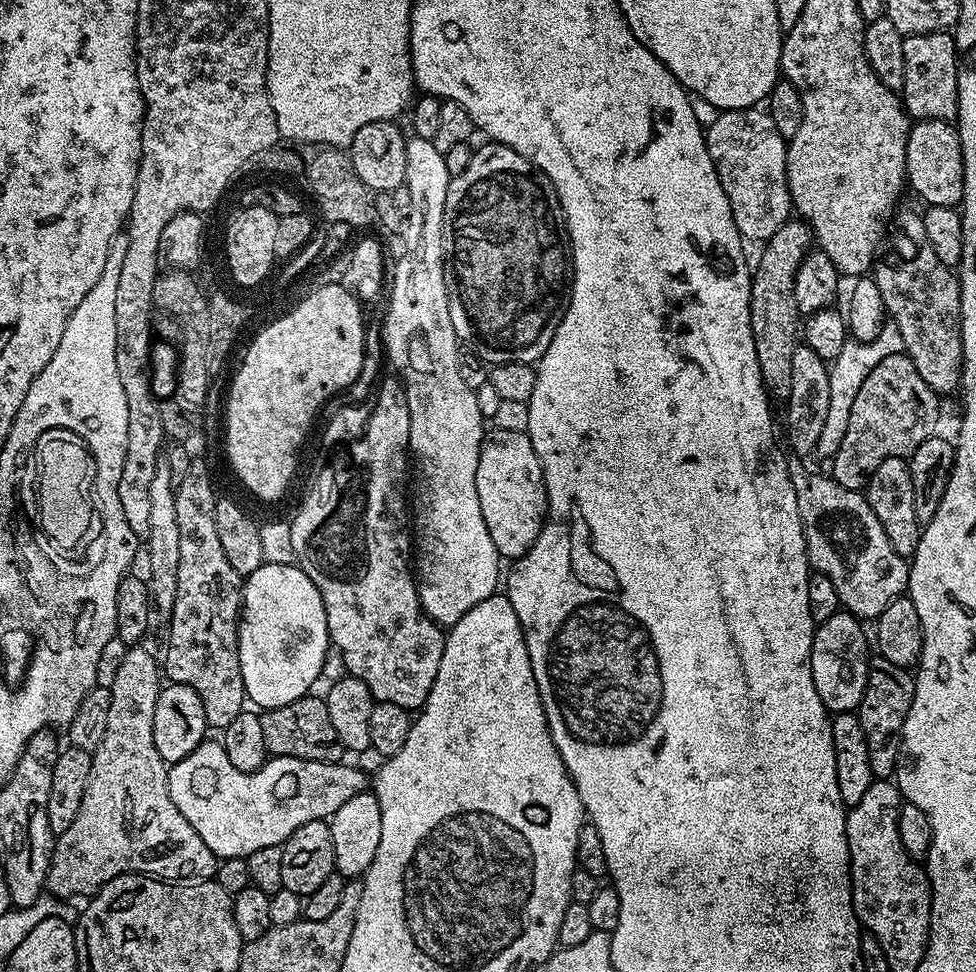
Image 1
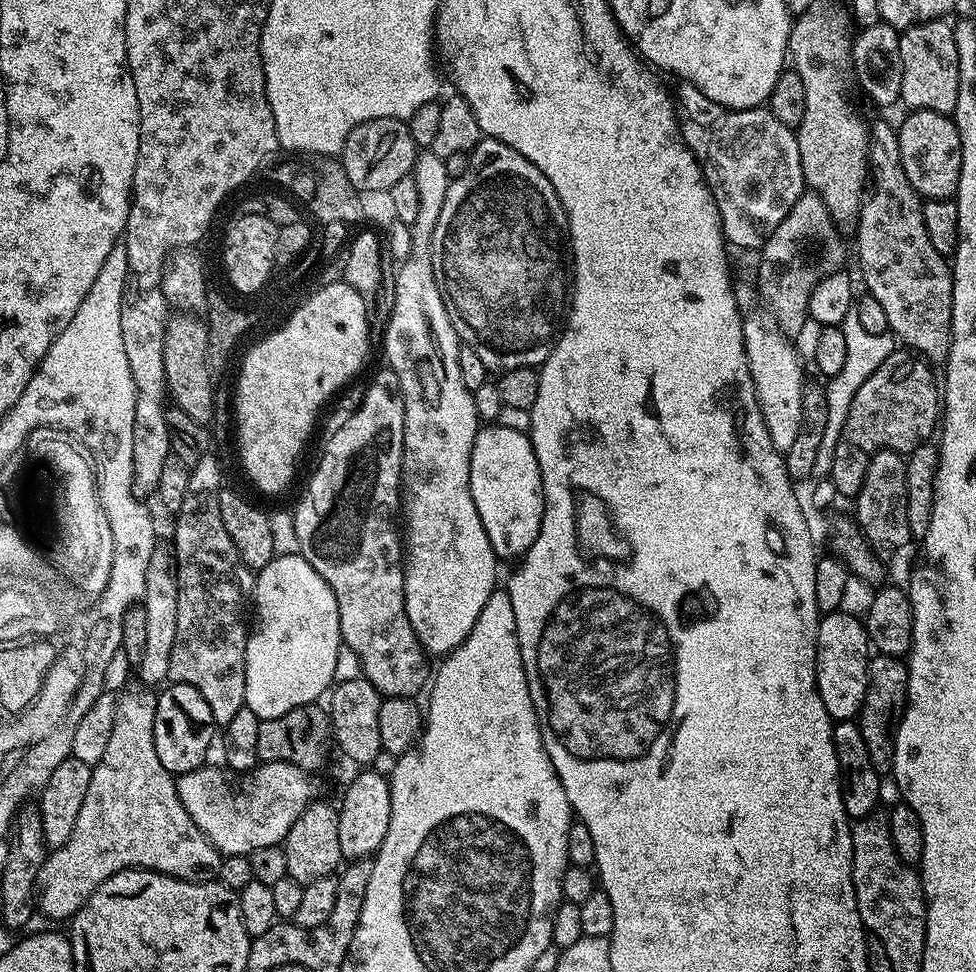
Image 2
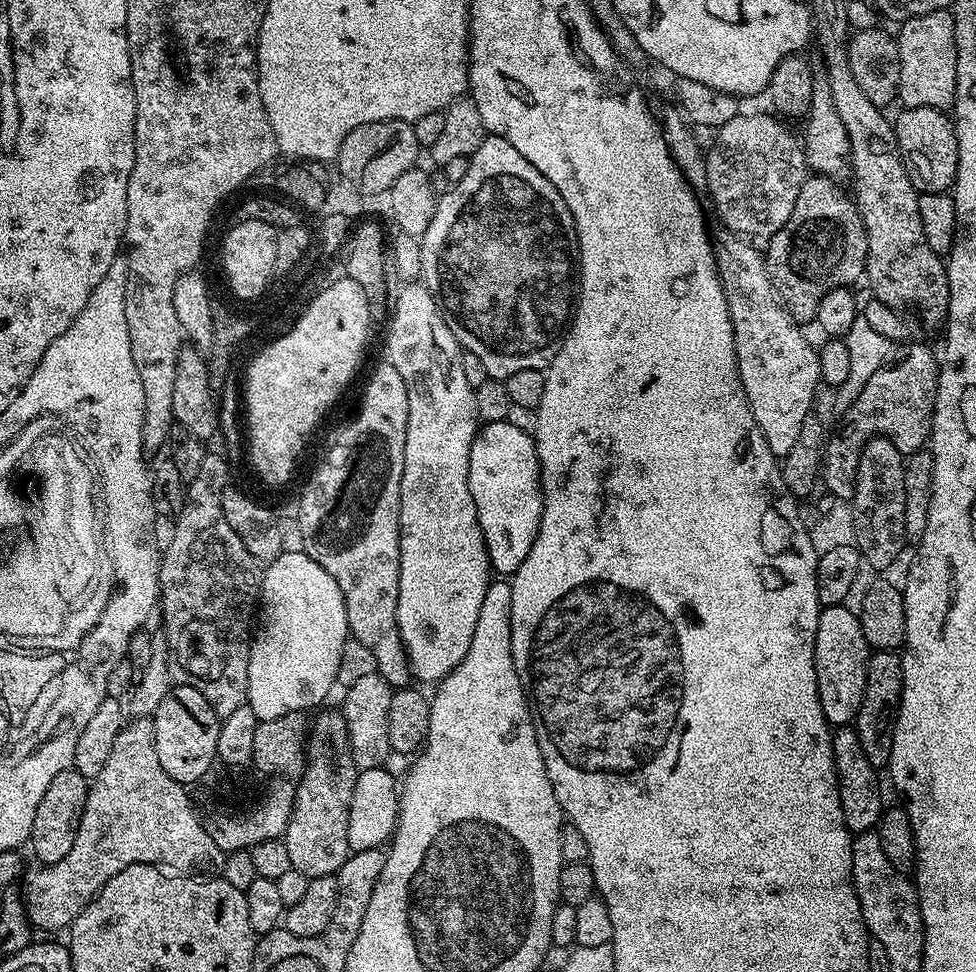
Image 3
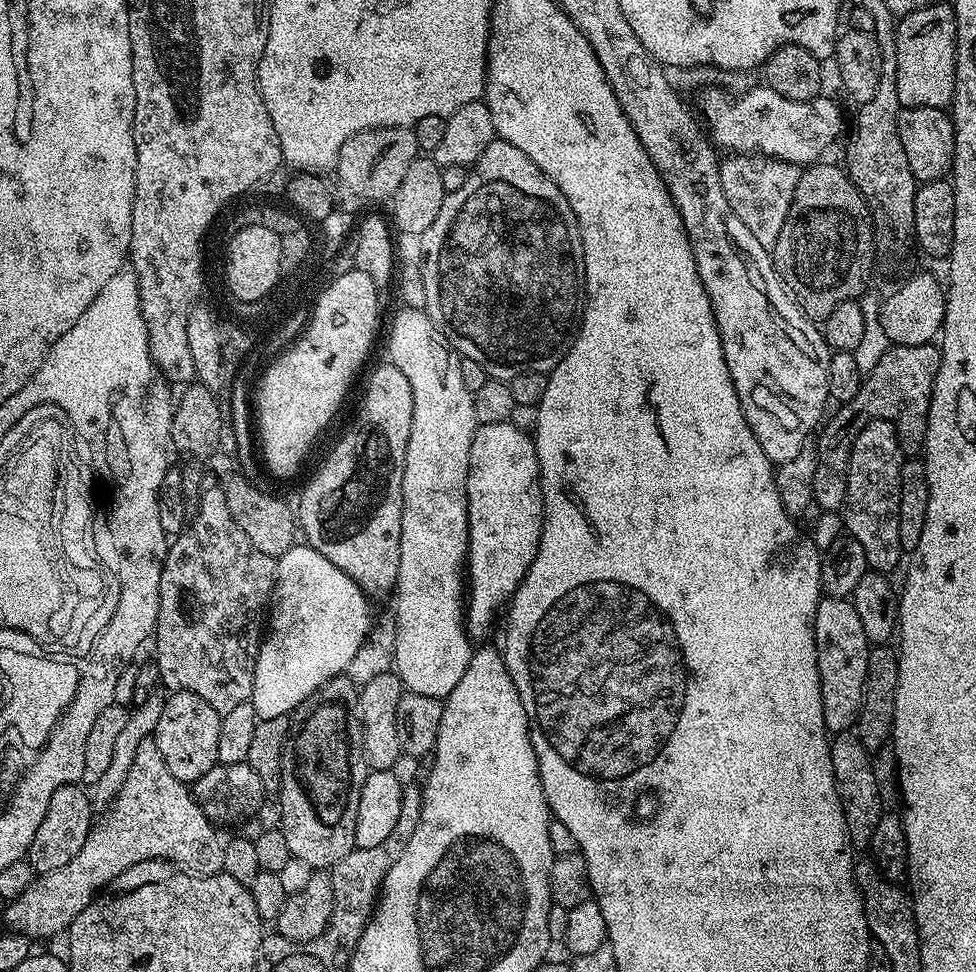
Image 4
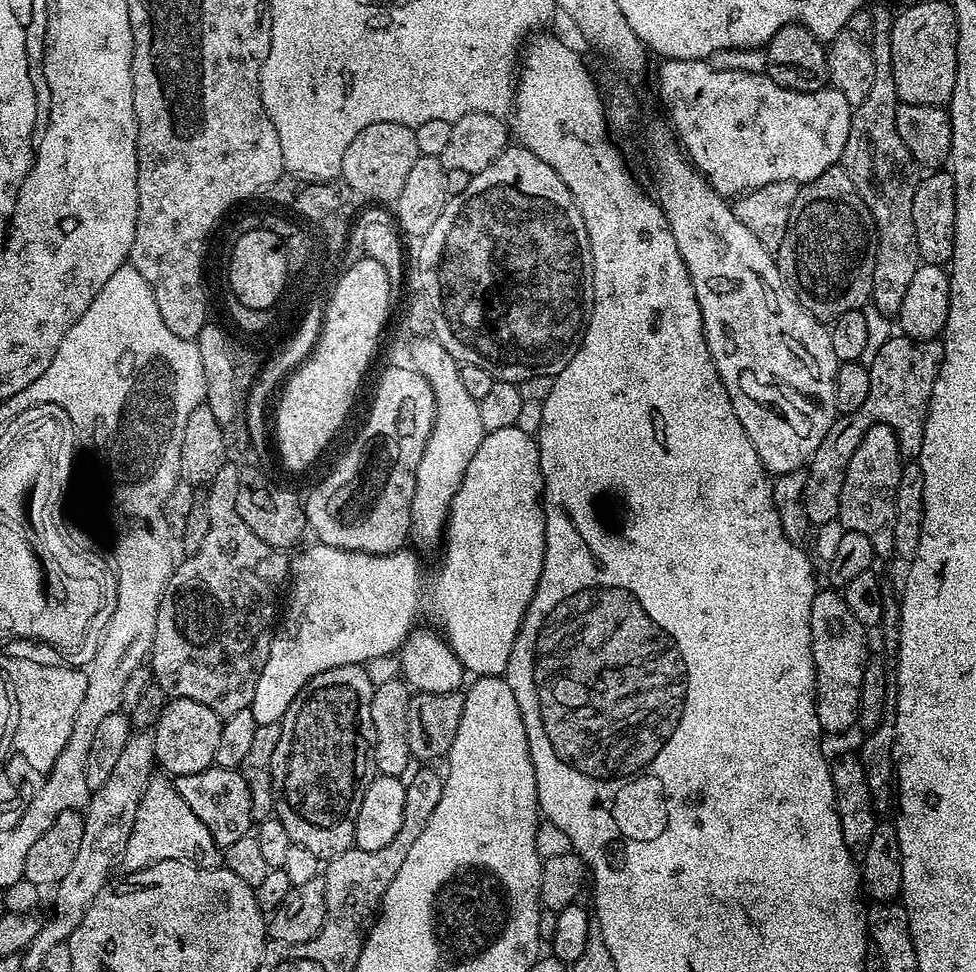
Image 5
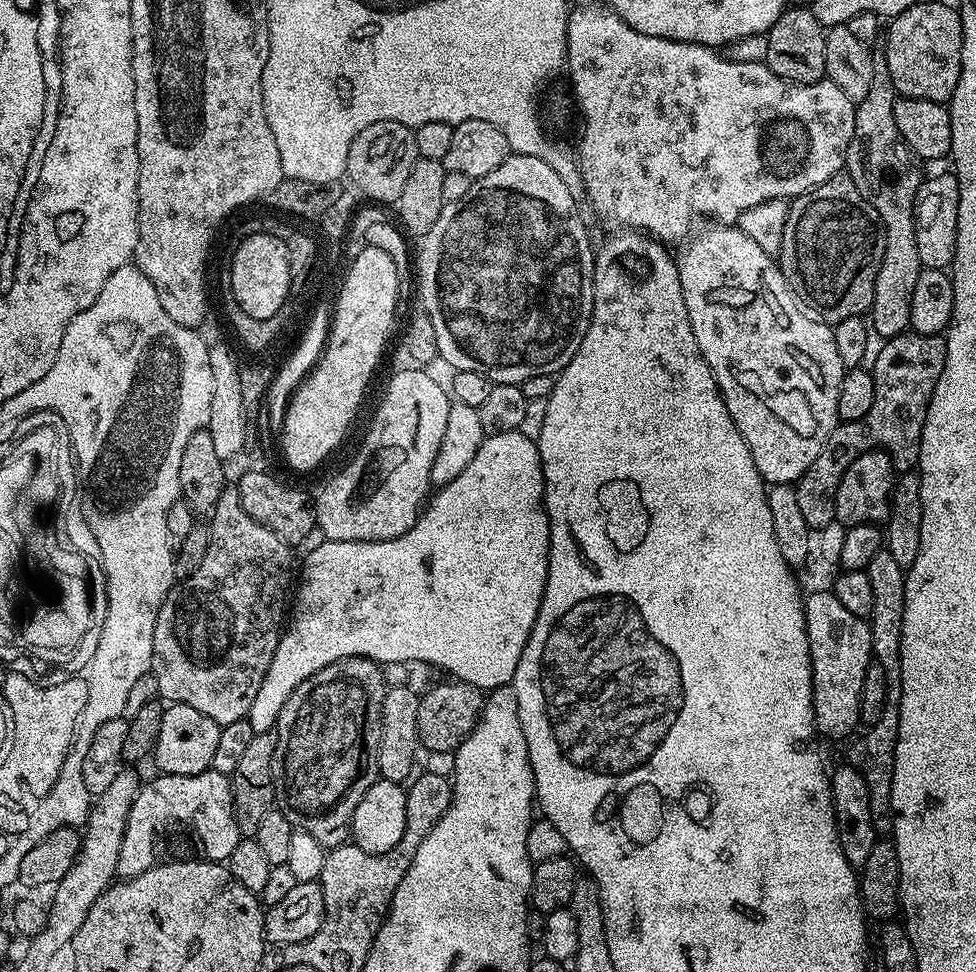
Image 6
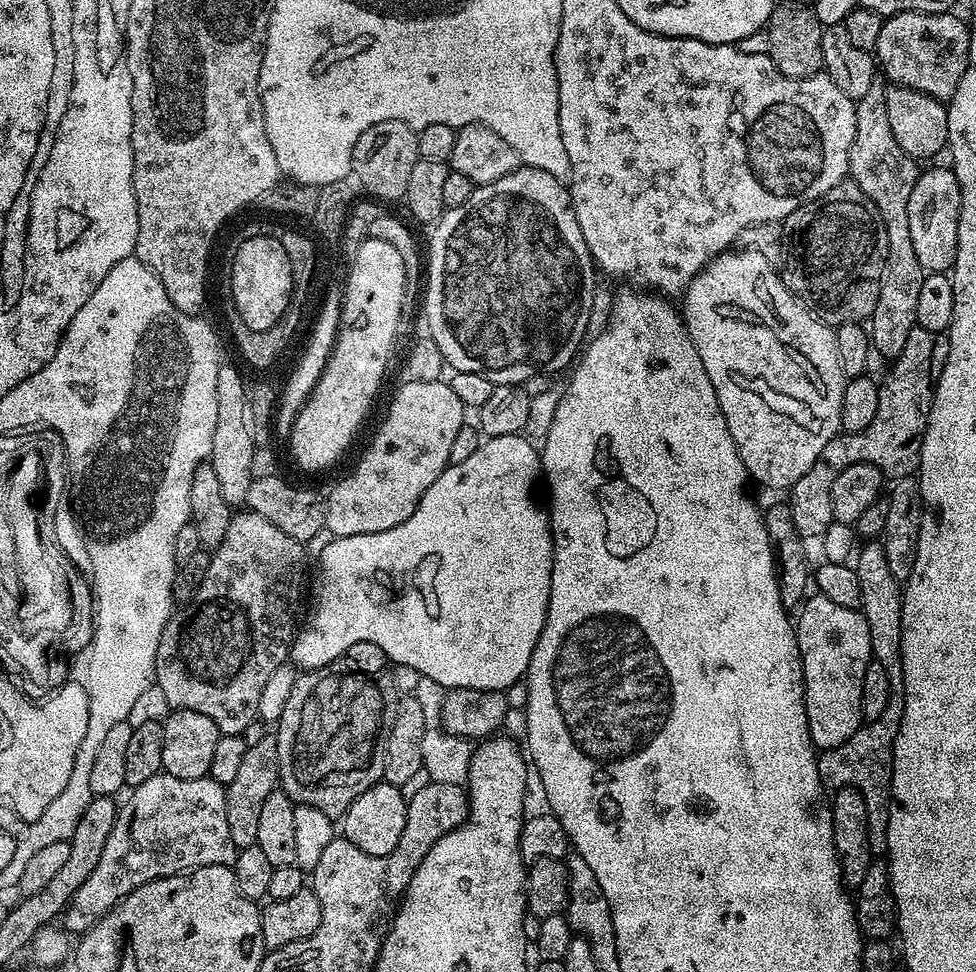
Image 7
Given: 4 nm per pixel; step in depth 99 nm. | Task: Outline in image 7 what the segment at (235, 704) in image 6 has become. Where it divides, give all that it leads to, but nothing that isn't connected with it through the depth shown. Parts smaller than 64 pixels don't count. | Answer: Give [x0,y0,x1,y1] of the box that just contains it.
[154,510,306,736]

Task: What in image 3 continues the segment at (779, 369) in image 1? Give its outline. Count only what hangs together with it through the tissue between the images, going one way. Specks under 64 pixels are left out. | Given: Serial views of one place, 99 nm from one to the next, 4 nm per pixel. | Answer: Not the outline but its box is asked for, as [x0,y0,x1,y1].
[766,174,868,326]

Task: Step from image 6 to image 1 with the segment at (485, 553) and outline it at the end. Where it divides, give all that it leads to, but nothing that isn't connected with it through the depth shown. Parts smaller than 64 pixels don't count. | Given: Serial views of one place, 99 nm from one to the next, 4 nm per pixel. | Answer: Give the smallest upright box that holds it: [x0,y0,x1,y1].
[240,430,548,710]

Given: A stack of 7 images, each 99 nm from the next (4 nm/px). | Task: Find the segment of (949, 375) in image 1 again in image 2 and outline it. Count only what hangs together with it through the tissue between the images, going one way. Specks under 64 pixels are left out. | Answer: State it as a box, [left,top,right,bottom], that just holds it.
[854,120,952,365]

